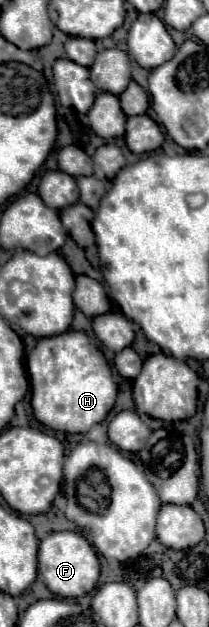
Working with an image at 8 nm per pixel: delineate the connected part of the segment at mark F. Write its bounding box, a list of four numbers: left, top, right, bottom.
[38,531,100,597]

